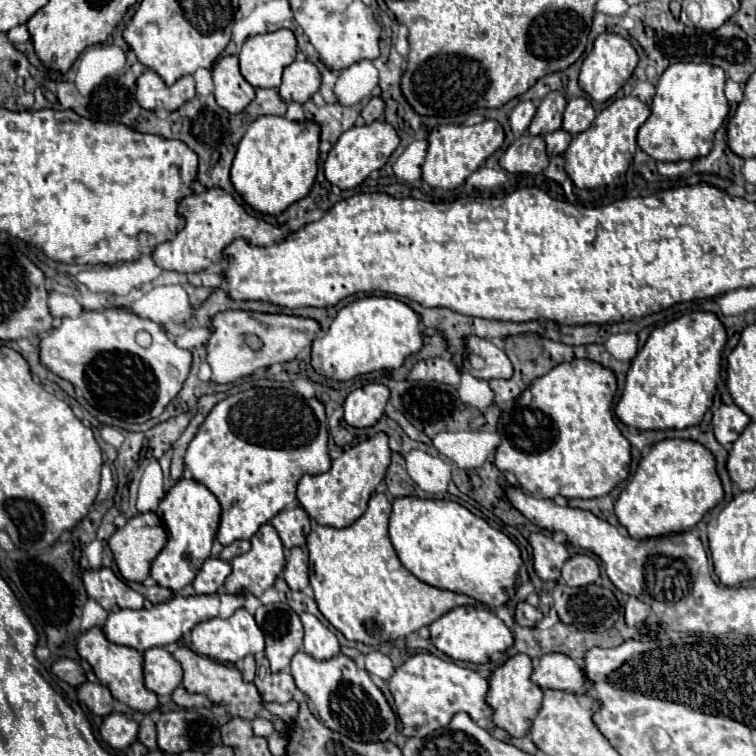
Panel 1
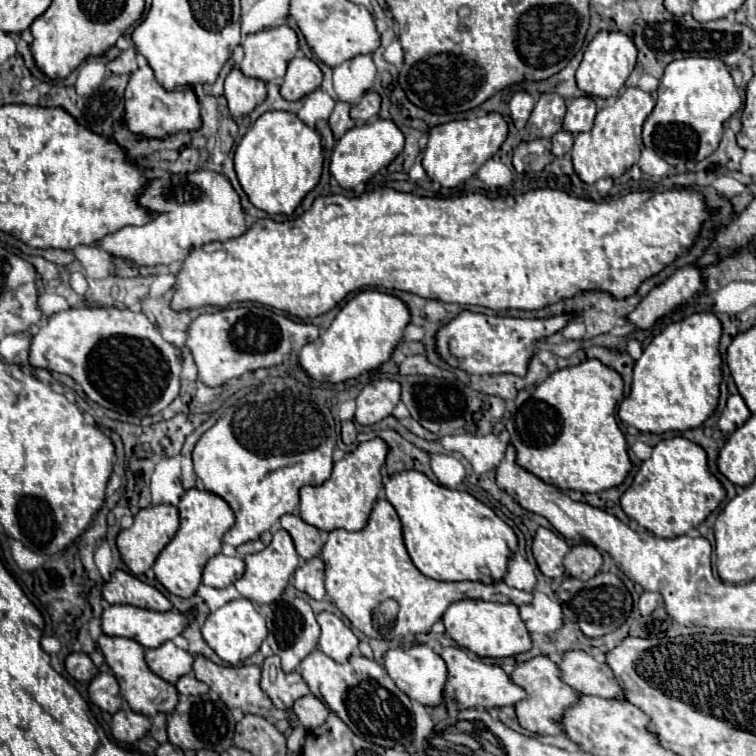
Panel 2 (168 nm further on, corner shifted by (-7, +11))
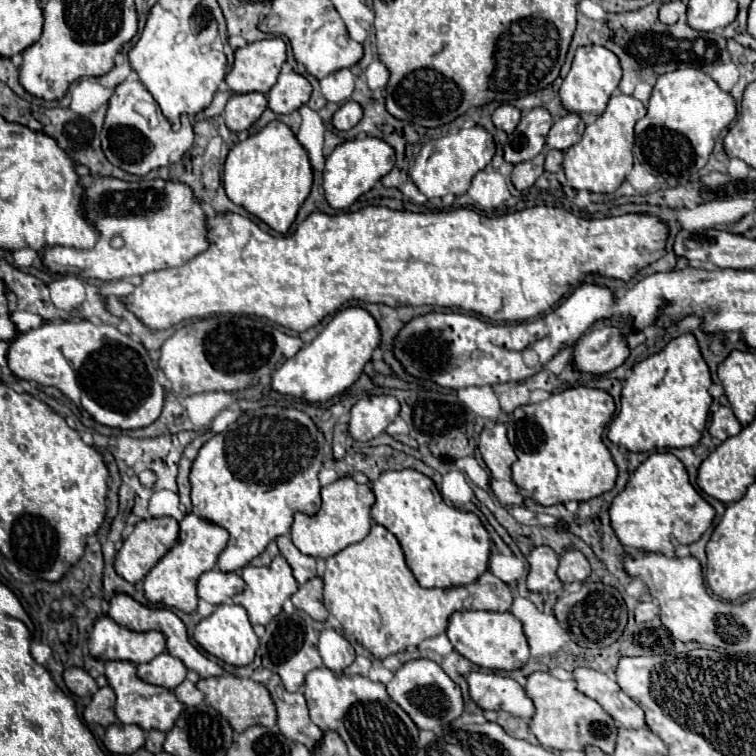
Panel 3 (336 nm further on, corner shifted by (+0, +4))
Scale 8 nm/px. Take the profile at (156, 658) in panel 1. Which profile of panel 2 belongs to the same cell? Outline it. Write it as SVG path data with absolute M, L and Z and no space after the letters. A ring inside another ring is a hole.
M164 642L158 648L146 650L146 664L160 678L170 684L176 684L178 678L192 670L194 658L190 652L180 650L174 642Z

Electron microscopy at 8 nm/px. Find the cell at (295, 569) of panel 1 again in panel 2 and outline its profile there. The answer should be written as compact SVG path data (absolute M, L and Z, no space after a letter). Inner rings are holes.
M312 558L312 560L304 562L294 574L294 588L306 592L314 600L322 600L326 596L324 562L320 558Z

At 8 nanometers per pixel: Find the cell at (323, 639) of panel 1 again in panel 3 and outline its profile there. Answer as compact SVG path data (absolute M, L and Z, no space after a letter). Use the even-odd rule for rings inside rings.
M323 629L319 635L319 653L323 659L323 665L331 671L337 671L337 667L345 669L353 663L355 651L351 643L339 635L335 629Z

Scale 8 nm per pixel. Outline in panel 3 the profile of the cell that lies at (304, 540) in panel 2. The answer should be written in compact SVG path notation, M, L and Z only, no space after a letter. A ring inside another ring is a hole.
M287 535L277 537L277 545L279 545L281 555L283 555L283 557L287 559L287 563L291 565L293 577L295 577L295 581L297 581L299 585L303 585L307 579L311 579L311 577L317 575L317 573L315 573L315 557L301 553L301 551L293 545L293 541L291 541Z

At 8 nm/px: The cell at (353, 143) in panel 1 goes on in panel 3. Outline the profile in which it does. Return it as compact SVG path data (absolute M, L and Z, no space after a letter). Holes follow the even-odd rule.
M363 137L345 141L335 147L335 151L327 157L323 171L323 189L325 199L333 209L345 209L357 201L363 193L367 193L375 181L387 175L395 165L395 149L379 137Z

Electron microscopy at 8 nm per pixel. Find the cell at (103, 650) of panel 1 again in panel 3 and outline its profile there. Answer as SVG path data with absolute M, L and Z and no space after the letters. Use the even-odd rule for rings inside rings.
M105 661L105 675L117 695L115 713L121 723L139 725L145 731L159 729L159 731L167 733L171 729L171 723L175 723L175 719L179 717L179 711L181 711L181 703L175 699L173 691L141 681L137 677L137 667L131 661Z

